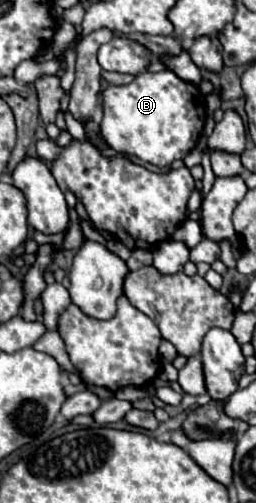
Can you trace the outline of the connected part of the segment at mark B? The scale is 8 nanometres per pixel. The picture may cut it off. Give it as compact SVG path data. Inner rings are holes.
M173 70L143 72L131 84L109 86L103 92L101 134L123 154L137 156L153 166L169 166L173 160L183 160L203 132L207 118L205 96L195 84L181 80Z

